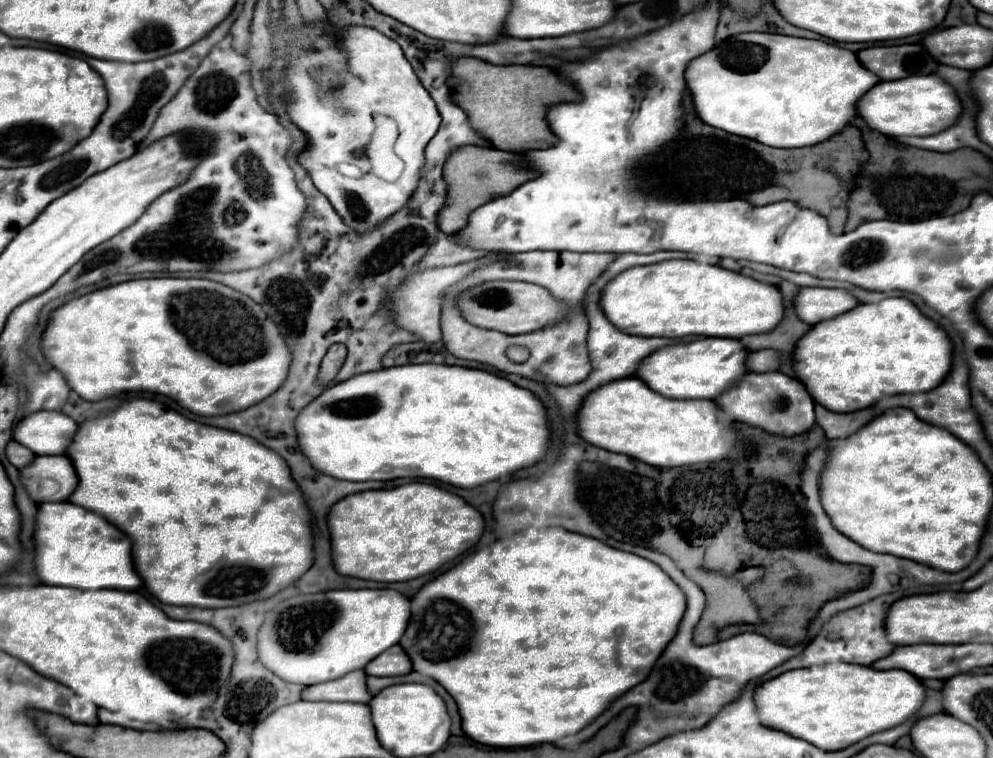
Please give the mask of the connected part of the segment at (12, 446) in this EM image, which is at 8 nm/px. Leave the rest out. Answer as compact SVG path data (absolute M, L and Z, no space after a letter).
M11 440L11 442L7 444L7 458L9 458L9 462L11 462L15 468L21 470L21 468L29 466L29 462L33 462L35 454L33 454L31 450L25 450L25 446L21 446L19 442Z

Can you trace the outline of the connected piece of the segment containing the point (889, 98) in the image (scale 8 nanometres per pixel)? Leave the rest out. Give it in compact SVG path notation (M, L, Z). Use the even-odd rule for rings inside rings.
M929 74L881 82L859 100L857 110L871 128L885 136L933 136L957 122L963 114L963 104L951 84L937 74Z

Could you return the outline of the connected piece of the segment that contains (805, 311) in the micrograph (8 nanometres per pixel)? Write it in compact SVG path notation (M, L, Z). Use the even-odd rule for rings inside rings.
M801 288L795 310L797 316L807 324L819 324L831 318L837 318L841 314L851 312L861 302L853 298L847 290L829 290L829 288Z

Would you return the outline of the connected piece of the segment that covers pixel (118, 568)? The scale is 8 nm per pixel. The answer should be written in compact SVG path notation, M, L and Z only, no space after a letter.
M47 502L37 510L37 574L43 584L69 586L79 590L139 590L141 578L133 570L133 542L127 534L121 534L117 526L101 518L99 514L85 510L73 502Z

